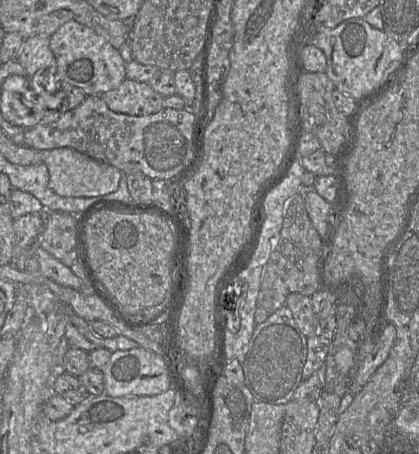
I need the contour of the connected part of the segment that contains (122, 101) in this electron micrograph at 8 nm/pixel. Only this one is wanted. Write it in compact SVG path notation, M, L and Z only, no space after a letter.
M128 78L117 88L100 94L100 97L113 112L131 116L157 113L164 108L165 99L149 83Z

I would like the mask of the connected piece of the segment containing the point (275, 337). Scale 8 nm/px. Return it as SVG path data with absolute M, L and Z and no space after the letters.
M282 306L263 323L255 326L242 364L244 384L254 401L286 404L302 382L303 367L307 358L307 337L295 323L291 310Z

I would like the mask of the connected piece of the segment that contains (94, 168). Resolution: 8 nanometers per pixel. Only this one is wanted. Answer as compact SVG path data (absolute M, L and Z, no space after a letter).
M73 148L40 151L41 161L49 171L50 189L62 197L101 197L117 191L124 173L115 166L91 158Z

